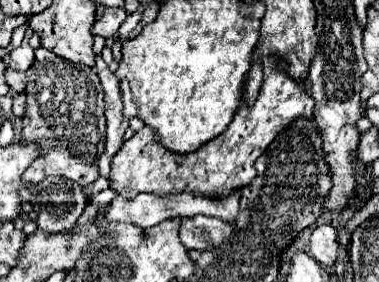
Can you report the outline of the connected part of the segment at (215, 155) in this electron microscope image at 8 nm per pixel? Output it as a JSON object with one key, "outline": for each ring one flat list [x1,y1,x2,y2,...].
{"outline":[[275,55,261,57,261,67,263,67,263,83,259,89,259,95,253,105,245,101,245,91,243,91,243,101,229,123,229,127,215,139,207,141,193,153,173,153,165,149,159,141,155,141,155,131,149,129,147,125,139,129,131,139,123,143,119,153,113,157,111,163,111,187,121,195,121,197,133,197,135,193,155,193,155,195,167,195,167,193,231,193,231,189,245,187,249,185,255,177,255,161,265,153,265,149,273,143,273,139,289,127,293,121,305,117,311,119,311,111,315,107,315,101,311,95,307,95,307,83,299,83,289,77,285,69,279,67,279,61]]}

